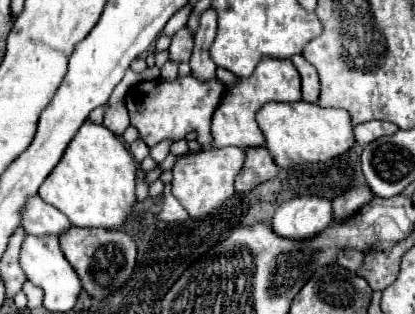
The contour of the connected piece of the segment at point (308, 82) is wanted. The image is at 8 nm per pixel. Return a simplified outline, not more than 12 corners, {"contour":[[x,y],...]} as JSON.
{"contour":[[302,55],[292,63],[302,77],[302,99],[316,103],[320,81]]}

